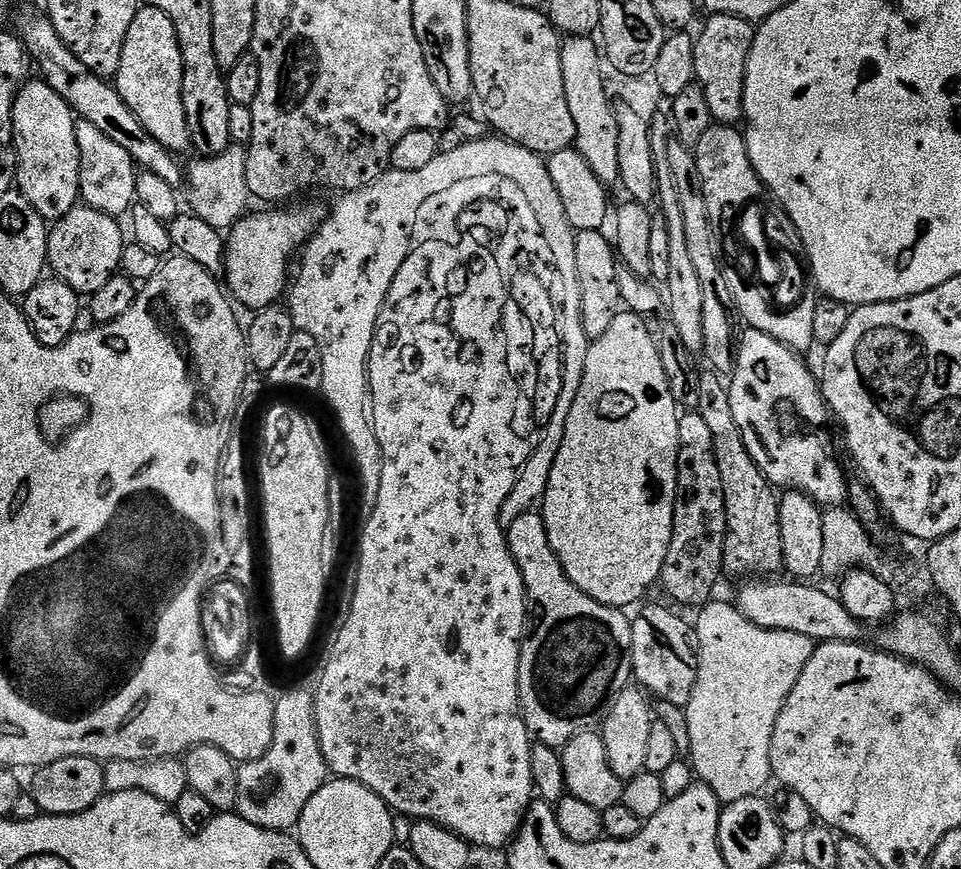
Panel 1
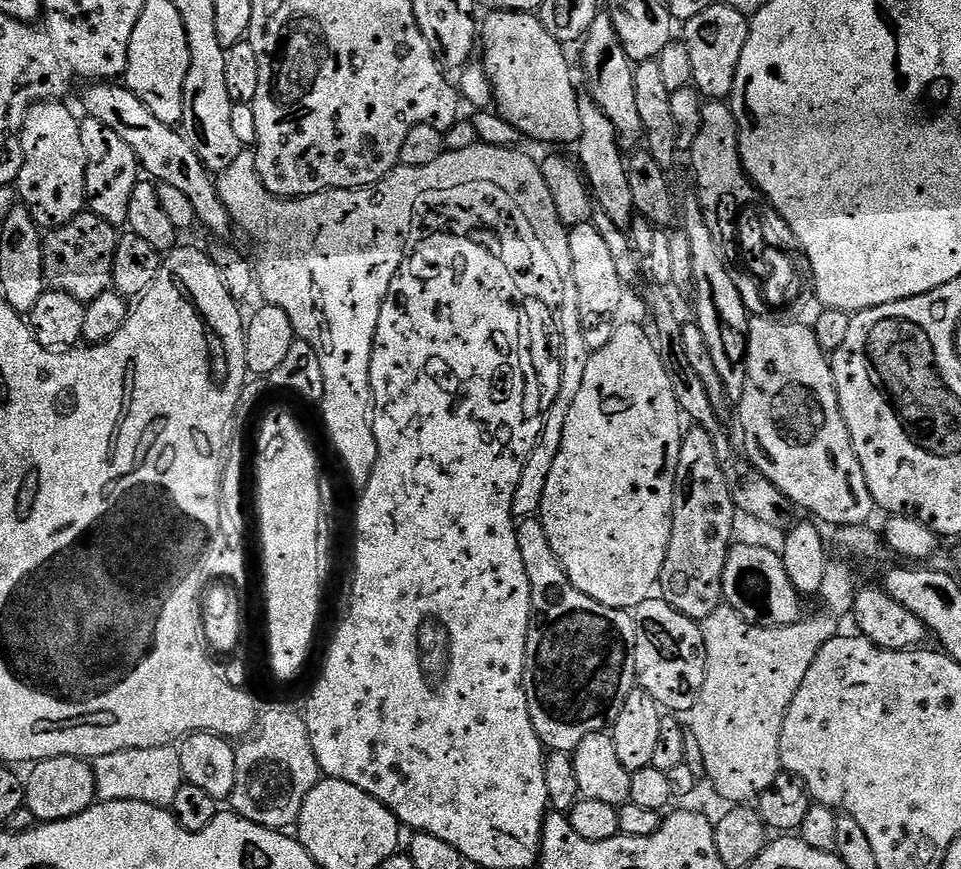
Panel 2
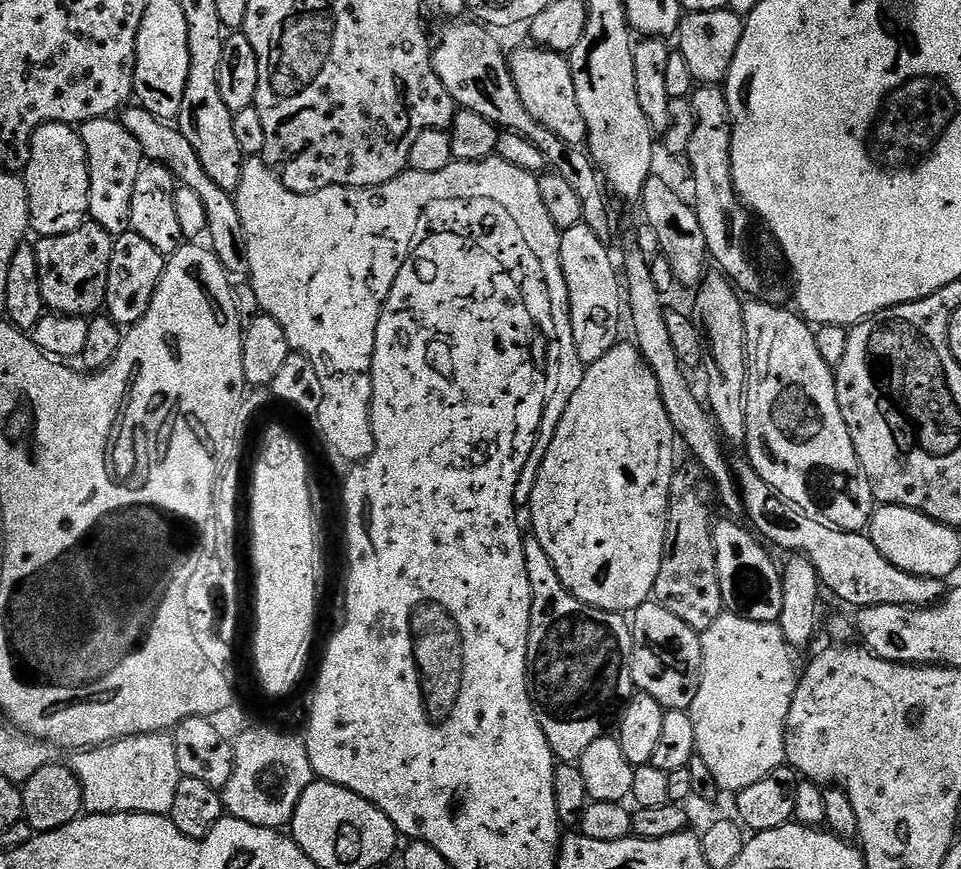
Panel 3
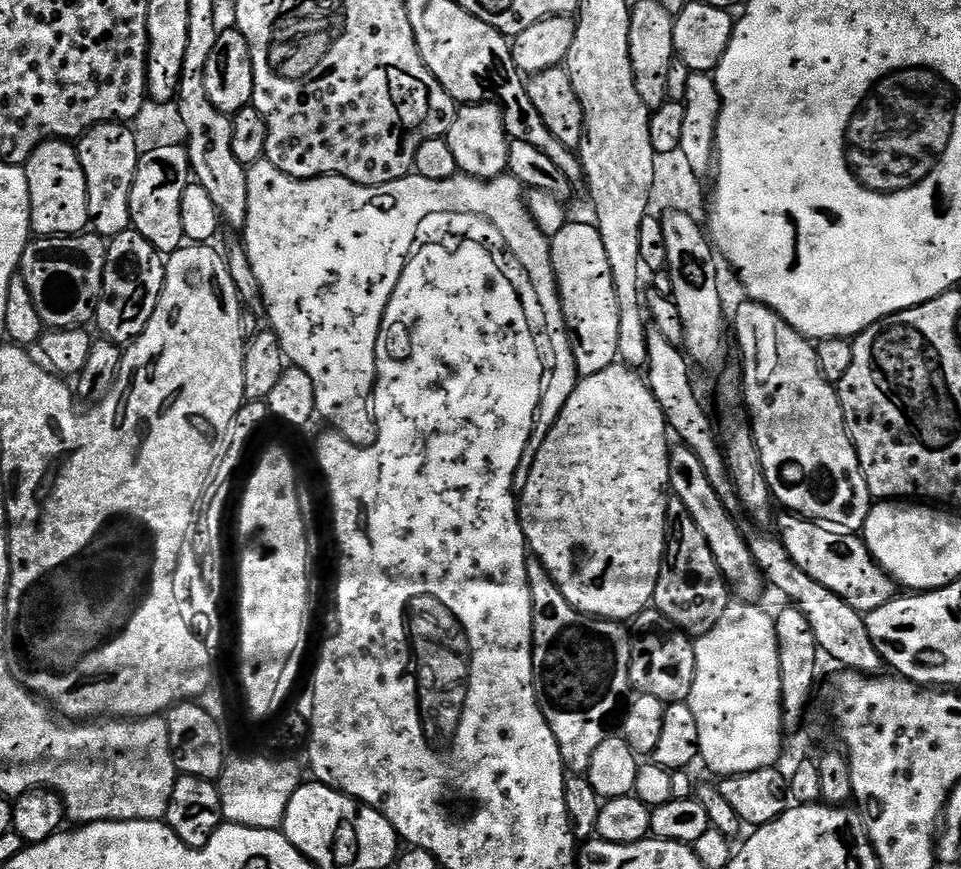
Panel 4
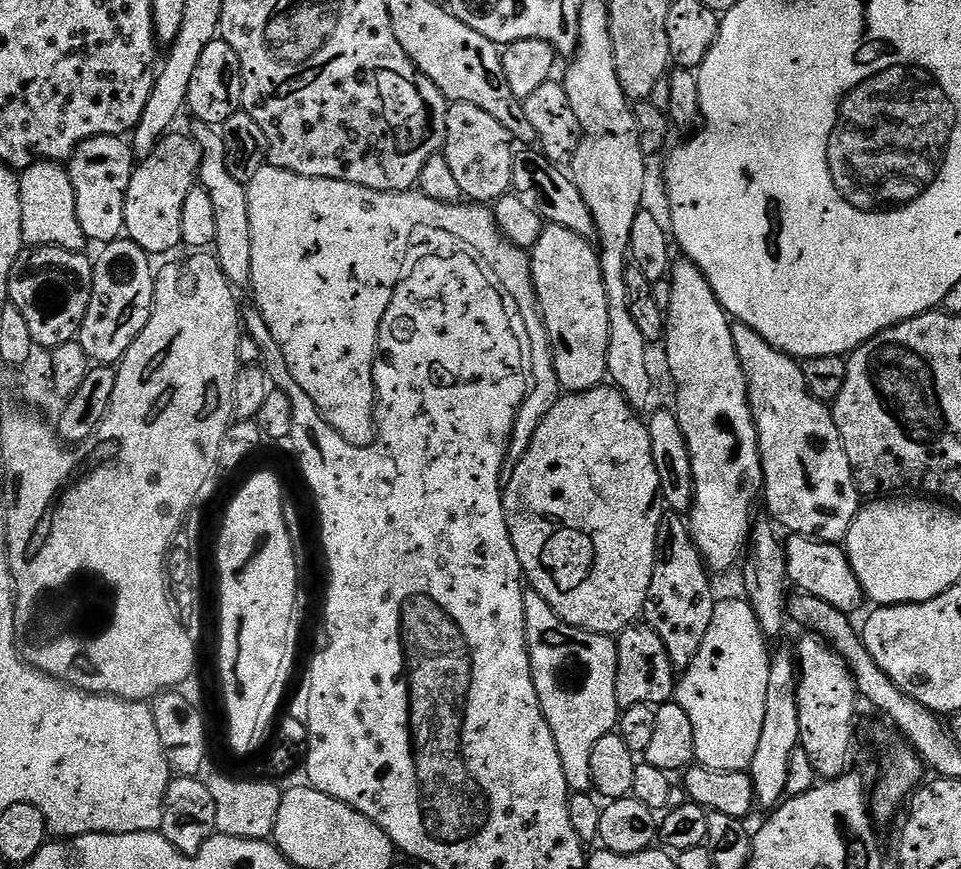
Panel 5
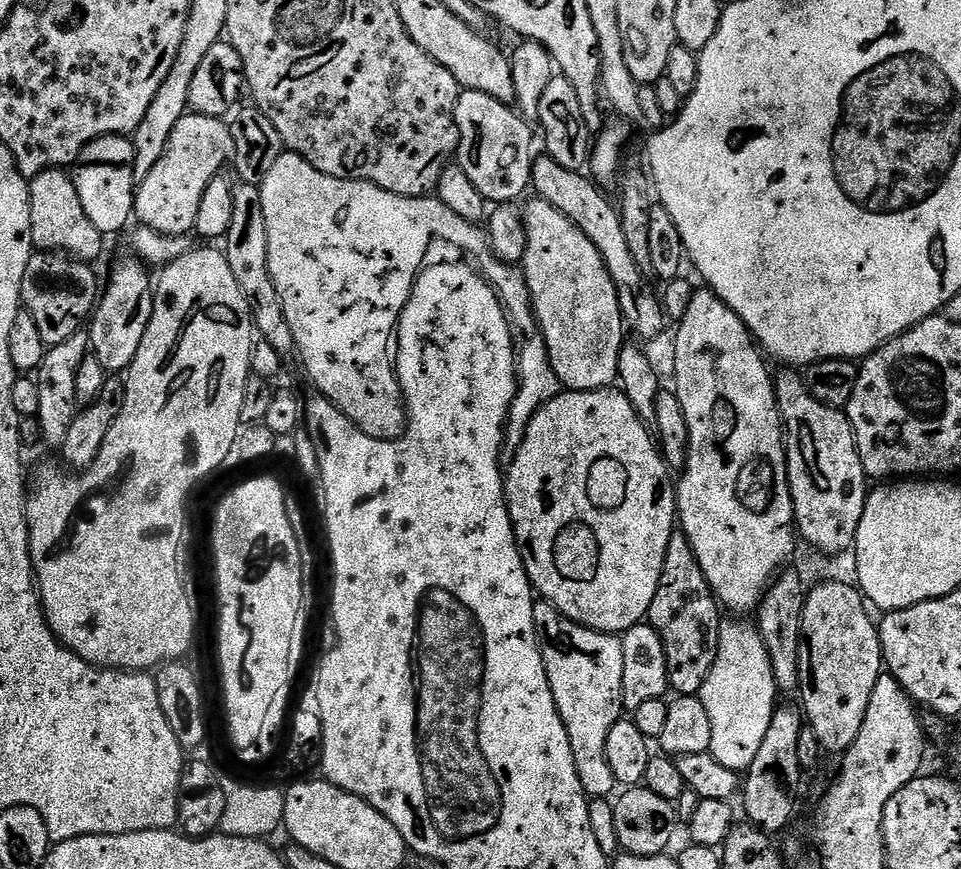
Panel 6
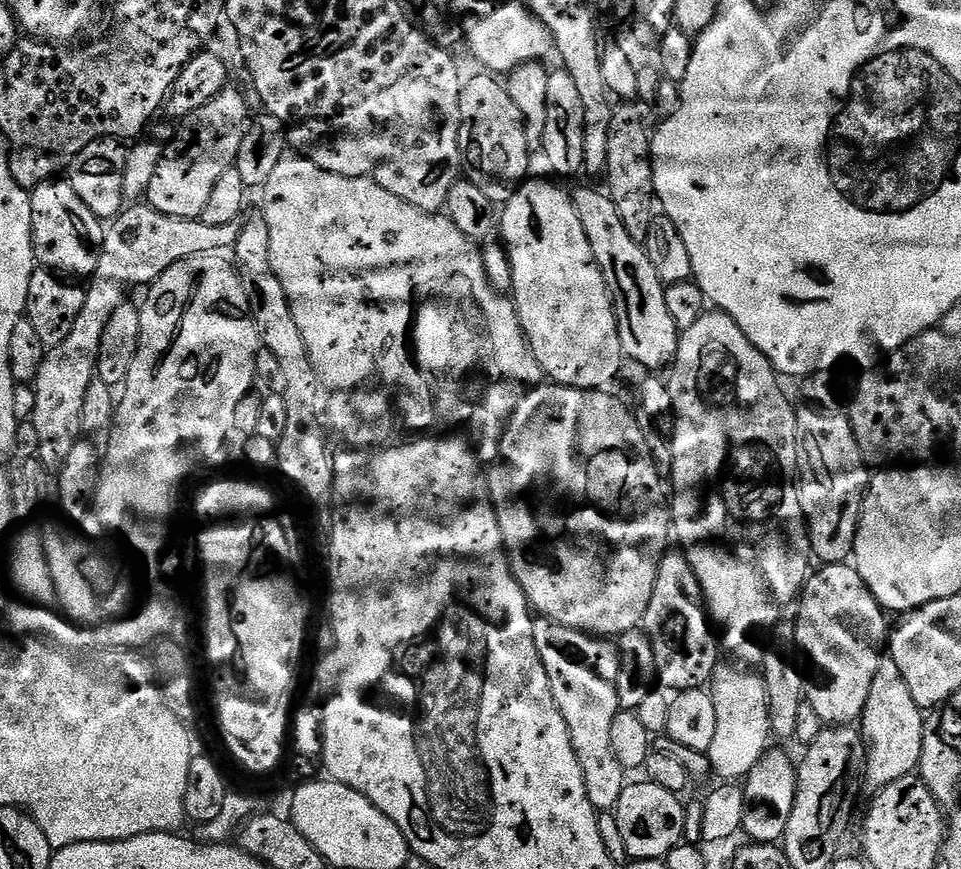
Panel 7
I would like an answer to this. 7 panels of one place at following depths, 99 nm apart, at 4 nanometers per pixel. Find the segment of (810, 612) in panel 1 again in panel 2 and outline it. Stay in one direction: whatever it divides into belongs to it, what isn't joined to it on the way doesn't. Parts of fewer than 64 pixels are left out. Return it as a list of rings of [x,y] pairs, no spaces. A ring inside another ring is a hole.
[[[733,543],[724,558],[720,581],[723,603],[733,608],[747,624],[756,624],[759,628],[775,628],[798,624],[802,619],[802,597],[790,582],[783,555],[779,551],[771,552],[760,544]]]

